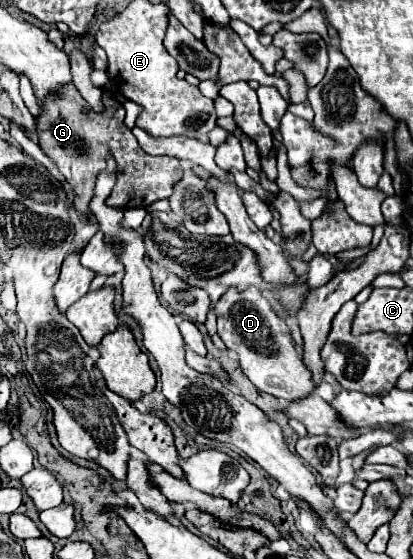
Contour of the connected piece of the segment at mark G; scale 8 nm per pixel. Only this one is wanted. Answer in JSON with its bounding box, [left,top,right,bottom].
[36,85,182,213]

